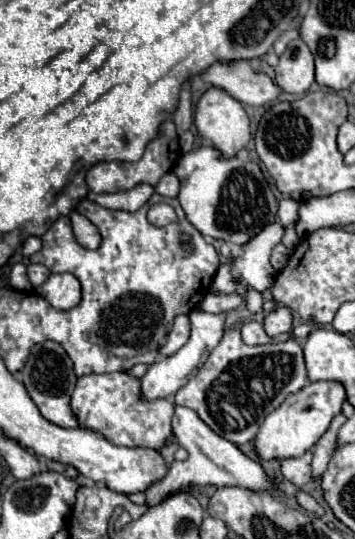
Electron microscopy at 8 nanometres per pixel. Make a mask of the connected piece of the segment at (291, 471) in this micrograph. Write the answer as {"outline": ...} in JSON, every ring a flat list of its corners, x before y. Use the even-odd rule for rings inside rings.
{"outline":[[307,451,301,457,291,457,291,459,281,459,281,473,287,481,291,481,297,487,303,487,305,483,311,481,311,459,313,453]]}

